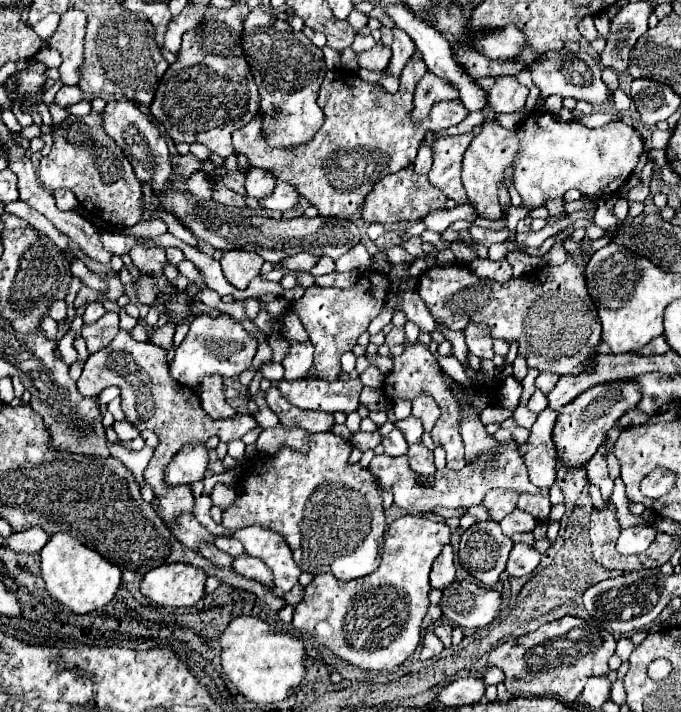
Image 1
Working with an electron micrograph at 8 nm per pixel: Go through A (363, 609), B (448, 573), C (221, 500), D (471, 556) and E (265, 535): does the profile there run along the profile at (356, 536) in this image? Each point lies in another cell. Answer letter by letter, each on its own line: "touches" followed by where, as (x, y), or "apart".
A: touches (357, 577)
B: apart
C: touches (233, 504)
D: apart
E: touches (280, 536)

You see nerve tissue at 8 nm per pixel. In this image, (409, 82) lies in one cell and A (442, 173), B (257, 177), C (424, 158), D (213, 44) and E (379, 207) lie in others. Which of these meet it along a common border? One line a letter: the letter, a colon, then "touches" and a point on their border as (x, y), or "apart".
A: touches (427, 132)
B: touches (267, 171)
C: touches (416, 153)
D: touches (238, 129)
E: touches (379, 180)

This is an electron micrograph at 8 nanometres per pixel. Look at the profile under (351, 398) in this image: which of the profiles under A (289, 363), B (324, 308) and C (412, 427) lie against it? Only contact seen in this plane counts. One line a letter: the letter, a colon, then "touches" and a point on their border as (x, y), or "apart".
A: touches (296, 379)
B: touches (323, 379)
C: apart

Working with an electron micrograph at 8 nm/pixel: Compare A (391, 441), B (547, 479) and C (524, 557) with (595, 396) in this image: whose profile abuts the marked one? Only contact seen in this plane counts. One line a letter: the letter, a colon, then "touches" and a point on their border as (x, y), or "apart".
A: apart
B: touches (553, 439)
C: apart

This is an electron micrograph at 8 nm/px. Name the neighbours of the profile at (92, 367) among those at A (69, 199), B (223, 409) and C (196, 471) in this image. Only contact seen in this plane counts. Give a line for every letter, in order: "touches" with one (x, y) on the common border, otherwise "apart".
A: apart
B: touches (207, 412)
C: touches (171, 460)

